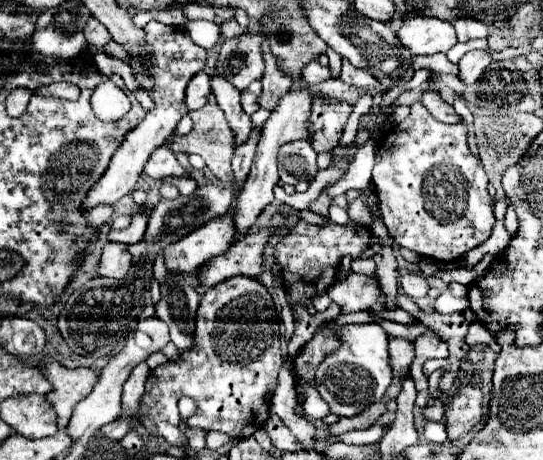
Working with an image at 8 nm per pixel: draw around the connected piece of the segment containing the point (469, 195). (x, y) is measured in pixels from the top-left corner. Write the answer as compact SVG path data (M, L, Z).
M414 101L410 105L410 115L382 137L374 157L372 187L378 197L380 217L396 243L434 261L448 263L482 245L490 237L496 221L494 203L488 195L486 171L468 145L468 123L460 117L458 123L444 125L436 121L420 101Z

